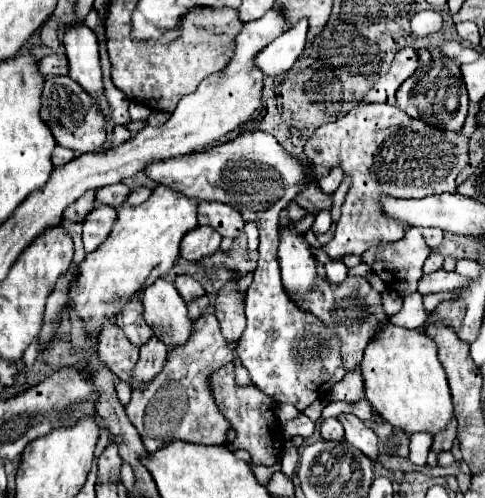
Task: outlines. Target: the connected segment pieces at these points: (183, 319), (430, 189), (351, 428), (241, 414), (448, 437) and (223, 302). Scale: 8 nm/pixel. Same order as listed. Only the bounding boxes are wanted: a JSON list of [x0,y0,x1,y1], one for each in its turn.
[[142,278,192,346],[304,102,468,260],[338,414,380,462],[210,364,284,466],[428,420,456,466],[216,280,246,342]]

